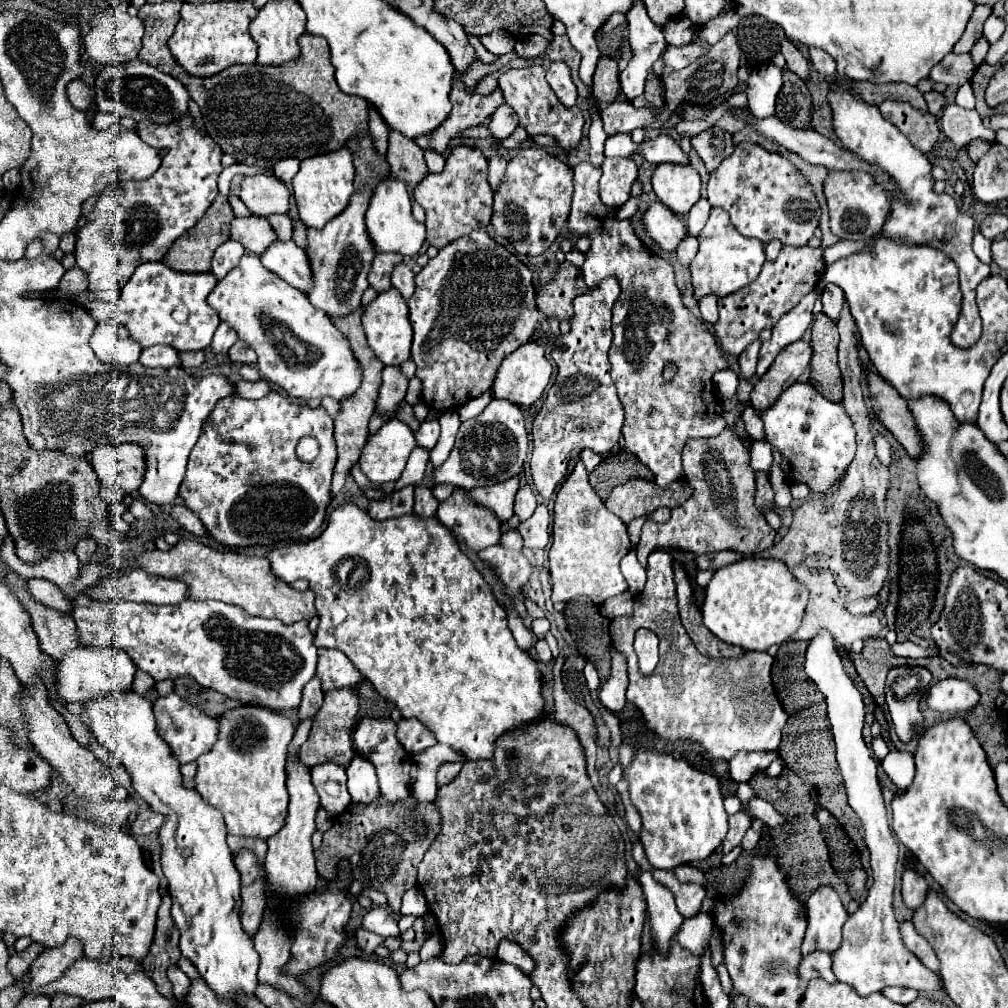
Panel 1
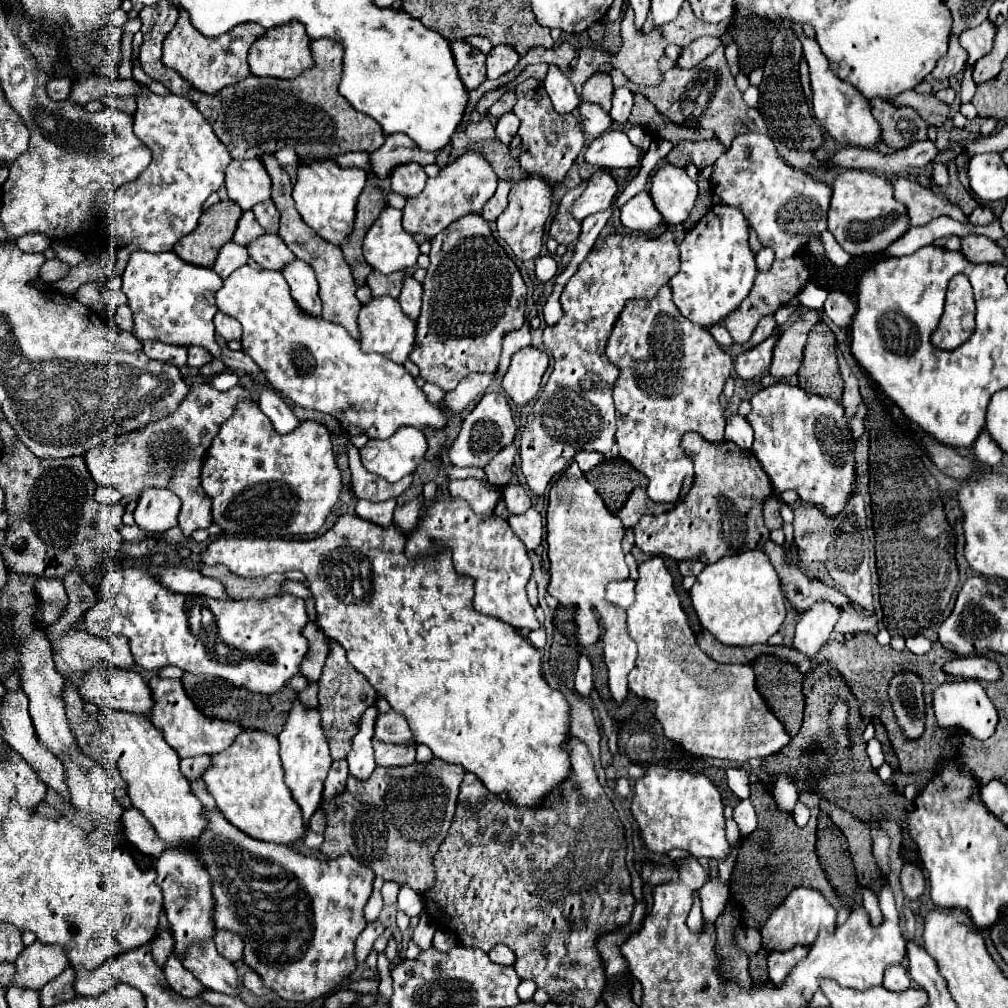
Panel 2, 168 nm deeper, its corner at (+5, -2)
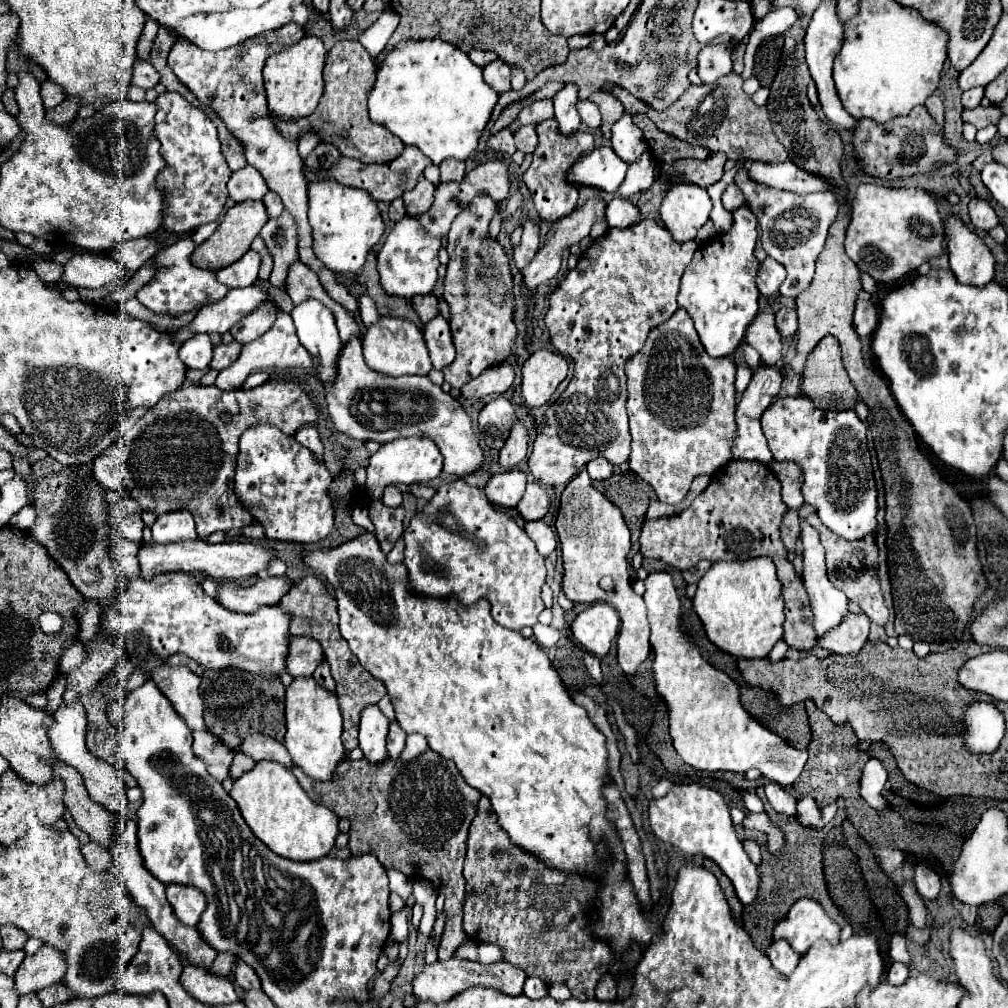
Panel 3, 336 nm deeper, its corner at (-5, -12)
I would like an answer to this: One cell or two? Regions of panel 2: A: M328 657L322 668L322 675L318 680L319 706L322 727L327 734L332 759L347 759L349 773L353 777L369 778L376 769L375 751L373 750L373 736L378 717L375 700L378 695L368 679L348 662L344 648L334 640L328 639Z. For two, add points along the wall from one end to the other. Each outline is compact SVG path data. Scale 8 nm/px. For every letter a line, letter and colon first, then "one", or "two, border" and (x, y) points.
A: two, border (374, 705), (359, 717), (357, 729), (351, 736), (347, 758)

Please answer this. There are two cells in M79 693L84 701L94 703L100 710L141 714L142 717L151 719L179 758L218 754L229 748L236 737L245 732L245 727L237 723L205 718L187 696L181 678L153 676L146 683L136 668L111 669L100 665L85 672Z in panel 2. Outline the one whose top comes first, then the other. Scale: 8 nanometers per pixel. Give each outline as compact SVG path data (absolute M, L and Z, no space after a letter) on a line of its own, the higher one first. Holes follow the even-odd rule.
M105 665L92 668L85 672L83 684L79 687L80 697L98 706L100 710L115 710L131 714L141 714L151 719L154 706L152 689L143 676L133 669L111 669Z
M153 676L147 684L150 685L154 698L151 722L162 732L165 742L172 746L179 758L218 754L229 748L236 737L245 732L245 727L237 723L205 718L187 696L181 678Z

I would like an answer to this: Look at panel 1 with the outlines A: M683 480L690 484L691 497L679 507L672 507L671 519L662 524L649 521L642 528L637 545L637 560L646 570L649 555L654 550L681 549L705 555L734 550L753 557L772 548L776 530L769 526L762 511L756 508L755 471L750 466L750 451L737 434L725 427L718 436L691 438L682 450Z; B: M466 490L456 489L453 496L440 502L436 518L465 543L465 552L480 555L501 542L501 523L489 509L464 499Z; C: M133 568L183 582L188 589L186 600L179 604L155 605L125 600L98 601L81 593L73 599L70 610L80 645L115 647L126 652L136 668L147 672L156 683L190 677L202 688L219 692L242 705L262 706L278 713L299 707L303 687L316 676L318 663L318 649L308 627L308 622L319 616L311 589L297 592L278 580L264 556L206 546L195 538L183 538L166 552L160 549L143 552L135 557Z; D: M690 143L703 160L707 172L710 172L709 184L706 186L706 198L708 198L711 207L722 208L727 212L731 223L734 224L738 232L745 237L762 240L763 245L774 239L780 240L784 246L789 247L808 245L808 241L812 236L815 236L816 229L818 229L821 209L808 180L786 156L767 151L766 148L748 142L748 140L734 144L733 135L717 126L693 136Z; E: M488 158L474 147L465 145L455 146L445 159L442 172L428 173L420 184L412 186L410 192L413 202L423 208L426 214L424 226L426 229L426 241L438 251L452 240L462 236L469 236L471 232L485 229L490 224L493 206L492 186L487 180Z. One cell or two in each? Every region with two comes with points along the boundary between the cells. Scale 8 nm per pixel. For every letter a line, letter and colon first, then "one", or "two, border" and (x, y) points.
A: one
B: one
C: two, border (186, 599), (217, 599), (253, 615), (276, 618), (286, 624), (303, 619), (307, 622)
D: two, border (736, 144), (732, 151), (710, 172)
E: one

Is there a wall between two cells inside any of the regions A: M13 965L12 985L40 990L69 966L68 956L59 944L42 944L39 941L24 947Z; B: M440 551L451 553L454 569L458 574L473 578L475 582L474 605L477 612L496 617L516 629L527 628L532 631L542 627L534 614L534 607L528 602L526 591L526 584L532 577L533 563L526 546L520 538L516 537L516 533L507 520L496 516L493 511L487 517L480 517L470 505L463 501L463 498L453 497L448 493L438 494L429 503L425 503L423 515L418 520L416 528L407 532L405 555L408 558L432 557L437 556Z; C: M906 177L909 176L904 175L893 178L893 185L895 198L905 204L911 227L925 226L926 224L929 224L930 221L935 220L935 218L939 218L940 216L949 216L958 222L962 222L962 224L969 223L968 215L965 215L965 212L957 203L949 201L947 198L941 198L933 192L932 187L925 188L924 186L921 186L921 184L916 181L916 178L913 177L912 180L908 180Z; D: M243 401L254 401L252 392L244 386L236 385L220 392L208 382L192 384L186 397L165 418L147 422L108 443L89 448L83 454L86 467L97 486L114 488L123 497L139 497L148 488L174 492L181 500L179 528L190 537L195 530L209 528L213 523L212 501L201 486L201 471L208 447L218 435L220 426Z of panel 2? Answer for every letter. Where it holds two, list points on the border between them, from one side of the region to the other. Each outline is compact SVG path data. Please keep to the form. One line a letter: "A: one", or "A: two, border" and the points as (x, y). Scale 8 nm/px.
A: one
B: one
C: one
D: one

